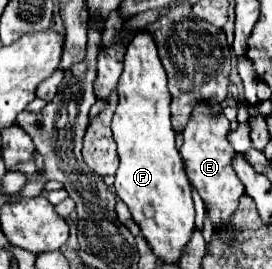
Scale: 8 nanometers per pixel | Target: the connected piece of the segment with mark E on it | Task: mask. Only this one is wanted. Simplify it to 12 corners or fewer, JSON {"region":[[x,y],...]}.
{"region":[[204,100],[180,148],[212,224],[230,226],[244,186],[230,122]]}

